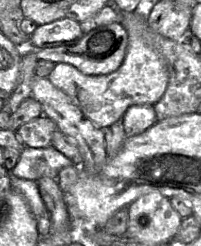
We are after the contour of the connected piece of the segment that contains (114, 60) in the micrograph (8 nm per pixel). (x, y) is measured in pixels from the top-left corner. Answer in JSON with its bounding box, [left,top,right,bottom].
[22,22,128,75]

